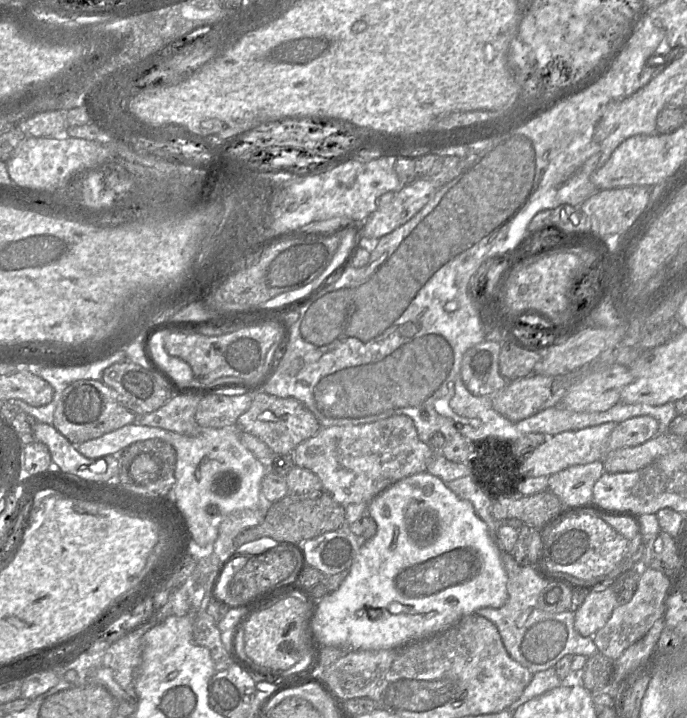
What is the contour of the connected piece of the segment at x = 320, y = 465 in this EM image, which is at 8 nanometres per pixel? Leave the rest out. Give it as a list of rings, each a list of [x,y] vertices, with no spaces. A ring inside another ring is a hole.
[[[405,415],[366,424],[322,427],[316,435],[303,441],[293,450],[295,465],[316,474],[322,482],[323,489],[344,507],[353,503],[369,503],[401,479],[426,472],[435,454],[428,444],[419,439],[413,420]]]

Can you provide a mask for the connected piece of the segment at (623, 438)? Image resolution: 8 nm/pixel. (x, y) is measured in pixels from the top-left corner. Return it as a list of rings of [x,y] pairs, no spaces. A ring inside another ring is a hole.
[[[651,416],[634,417],[618,423],[607,440],[607,454],[624,447],[635,447],[655,437],[658,421]]]

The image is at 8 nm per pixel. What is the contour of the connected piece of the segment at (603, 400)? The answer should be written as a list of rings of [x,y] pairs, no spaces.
[[[629,367],[596,371],[569,388],[559,406],[573,412],[604,412],[620,401],[622,390],[633,381]]]

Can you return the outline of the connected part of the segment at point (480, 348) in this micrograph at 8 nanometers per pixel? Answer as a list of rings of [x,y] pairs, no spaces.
[[[483,341],[469,348],[461,362],[461,379],[470,393],[491,397],[507,384],[499,370],[501,343]]]

